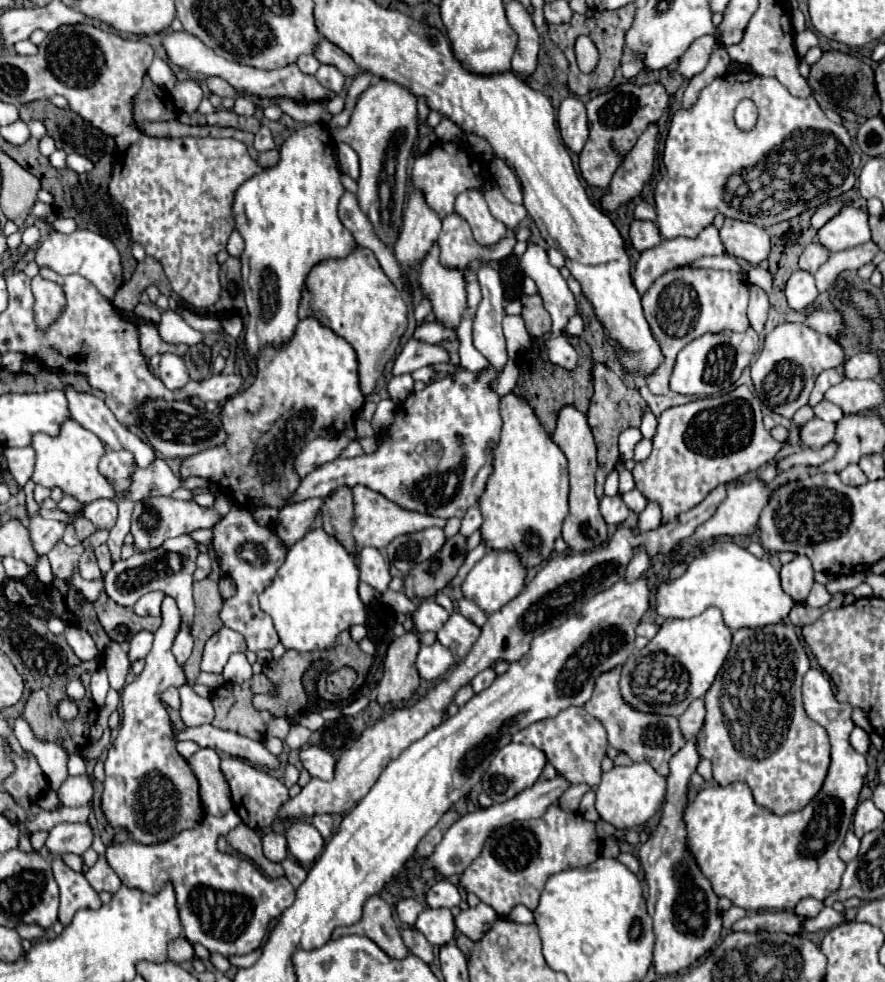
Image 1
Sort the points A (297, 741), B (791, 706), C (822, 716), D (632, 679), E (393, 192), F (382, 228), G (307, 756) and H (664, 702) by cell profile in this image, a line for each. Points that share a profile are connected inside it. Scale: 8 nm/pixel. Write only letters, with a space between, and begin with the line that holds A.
A
B
C
D H
E F
G

